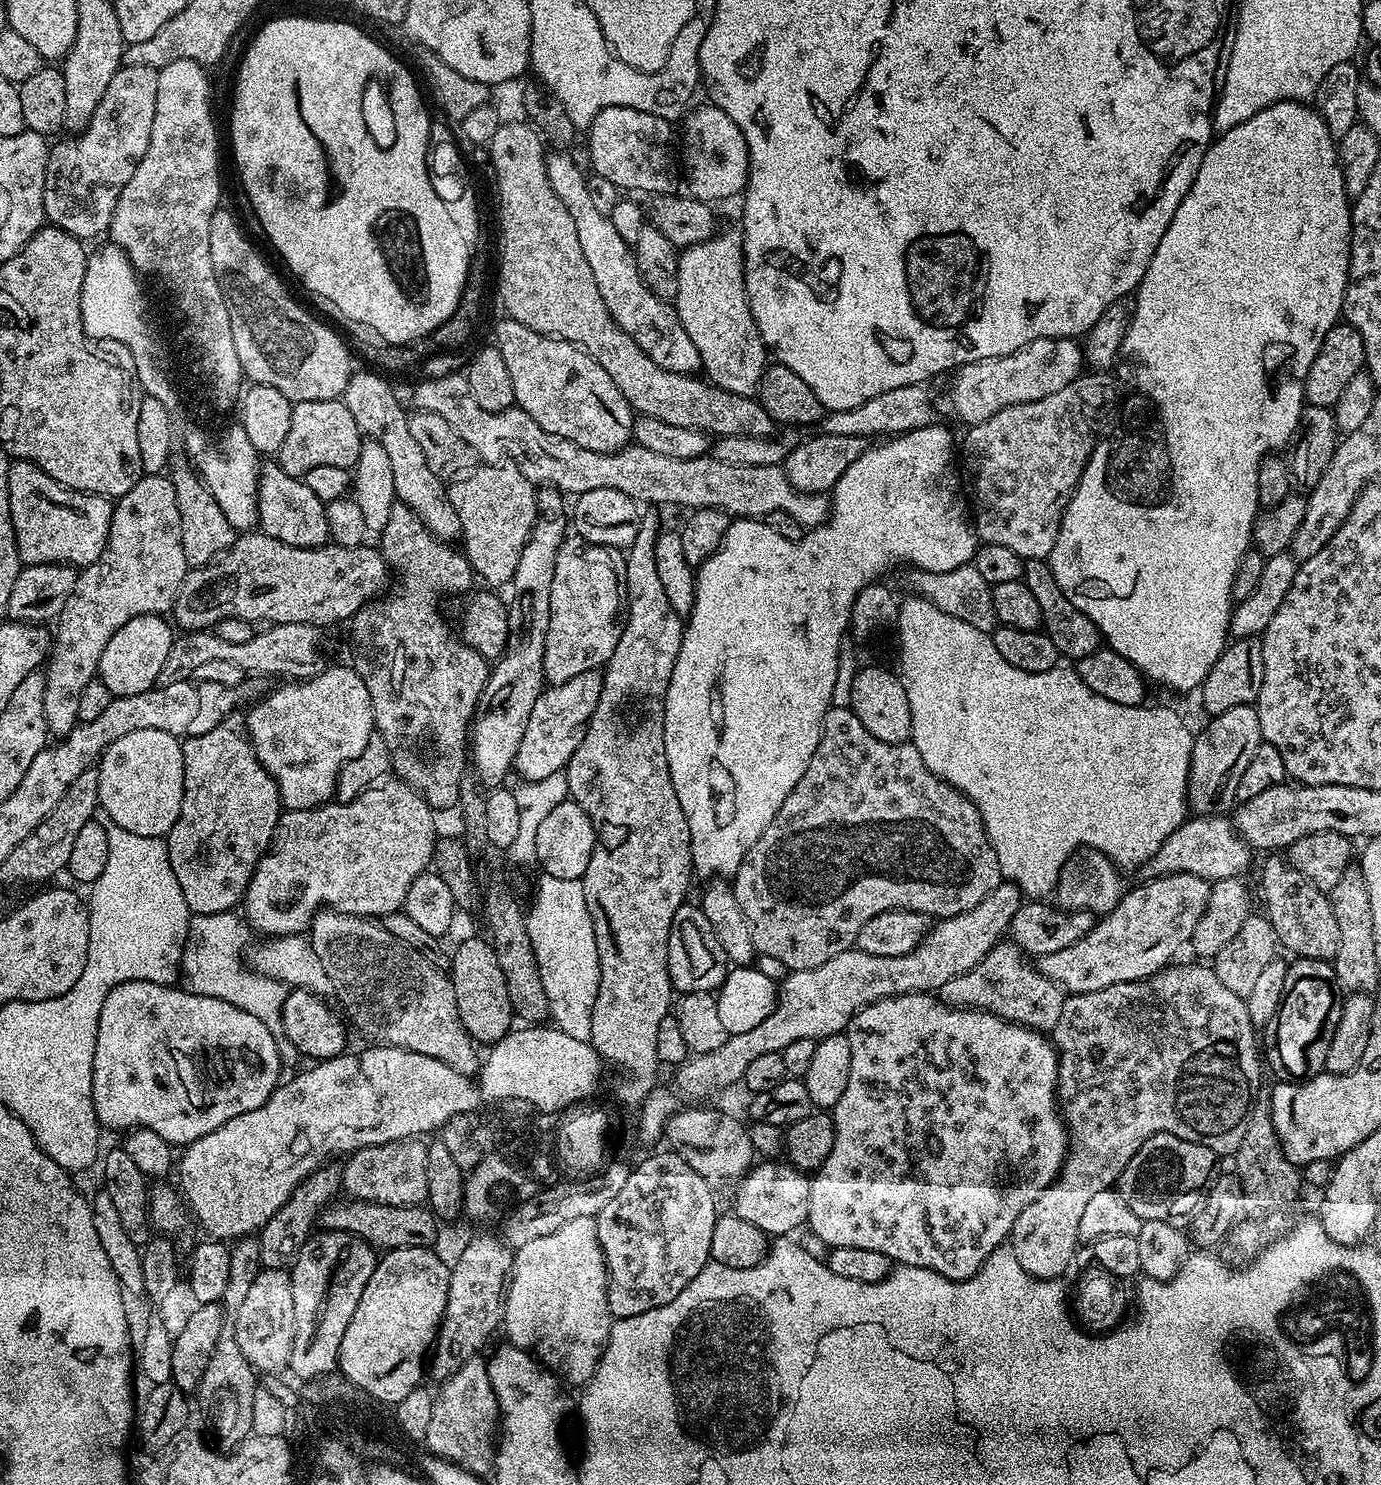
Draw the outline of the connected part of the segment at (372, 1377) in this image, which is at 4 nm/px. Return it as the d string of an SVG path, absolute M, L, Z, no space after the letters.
M394 1248L385 1251L377 1259L376 1269L362 1290L358 1310L342 1334L340 1347L339 1371L344 1371L343 1378L384 1406L394 1406L410 1394L410 1390L421 1387L420 1375L426 1372L426 1357L433 1347L436 1333L442 1321L450 1294L452 1274L449 1265L444 1265L440 1256L435 1256L432 1248Z

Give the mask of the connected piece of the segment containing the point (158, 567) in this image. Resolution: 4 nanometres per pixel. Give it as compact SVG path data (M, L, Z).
M164 474L143 475L134 490L115 501L106 546L100 557L77 575L74 594L66 598L66 606L55 621L56 632L54 628L44 672L44 717L53 737L69 736L76 727L82 686L97 679L106 642L110 642L110 638L114 638L114 634L134 618L167 613L189 571L186 550L182 550L182 518L178 514L178 498L171 479Z

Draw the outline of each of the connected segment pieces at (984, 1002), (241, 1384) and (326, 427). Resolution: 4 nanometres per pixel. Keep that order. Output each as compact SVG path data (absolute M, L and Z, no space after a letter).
M1011 942L998 943L969 972L950 978L950 982L939 988L939 999L949 1008L989 1012L1012 1024L1032 1028L1035 1032L1051 1033L1058 1026L1066 992L1043 976L1039 967L1032 965L1031 968L1028 964L1031 964L1029 957L1019 946Z
M241 1237L231 1245L230 1275L226 1282L226 1290L220 1301L224 1310L222 1334L218 1334L218 1346L214 1346L214 1354L206 1366L204 1376L200 1380L198 1396L204 1399L208 1407L208 1416L212 1419L212 1428L224 1446L235 1446L253 1435L254 1394L258 1387L257 1373L252 1364L238 1350L236 1341L236 1320L239 1307L247 1297L257 1274L262 1271L260 1241L255 1237Z
M343 399L295 402L290 414L290 430L282 441L278 463L286 474L302 478L318 466L338 466L355 469L358 462L362 430L354 422L354 414L346 410Z

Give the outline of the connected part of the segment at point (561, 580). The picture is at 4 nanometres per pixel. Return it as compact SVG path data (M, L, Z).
M575 534L565 536L554 562L554 586L550 586L550 622L544 643L544 674L549 685L561 684L583 672L595 672L607 665L614 654L614 646L618 646L622 631L618 621L626 604L625 559L621 549L592 544Z

